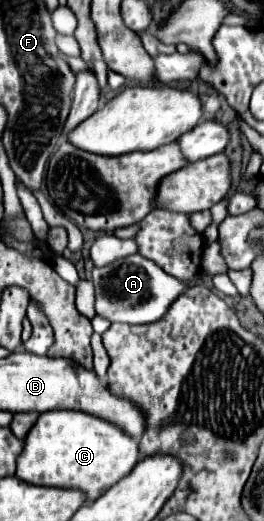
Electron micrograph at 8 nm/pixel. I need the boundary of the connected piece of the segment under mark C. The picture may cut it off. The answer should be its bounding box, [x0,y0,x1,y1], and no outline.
[16,410,140,504]

